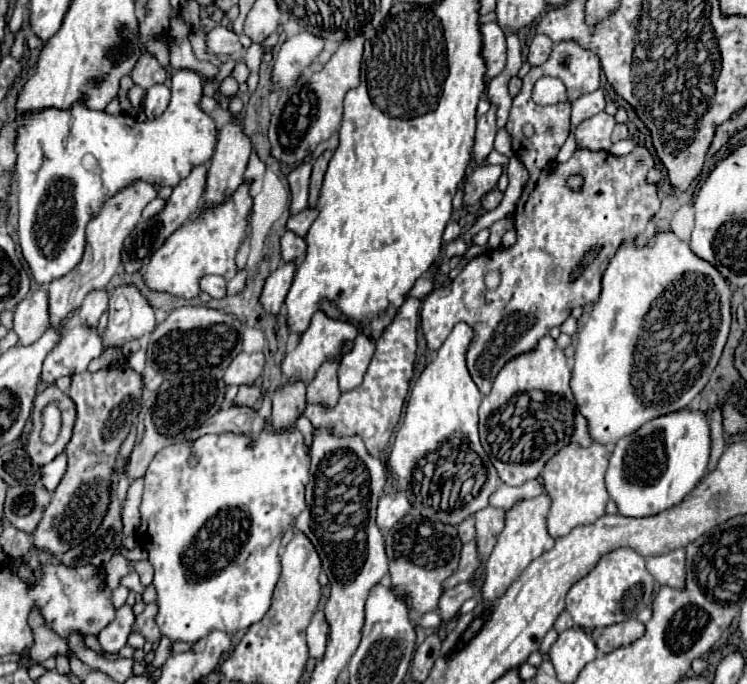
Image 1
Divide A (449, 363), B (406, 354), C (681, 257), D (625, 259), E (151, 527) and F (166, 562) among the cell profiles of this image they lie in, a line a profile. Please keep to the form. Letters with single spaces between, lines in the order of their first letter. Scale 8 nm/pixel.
A
B
C D
E F

